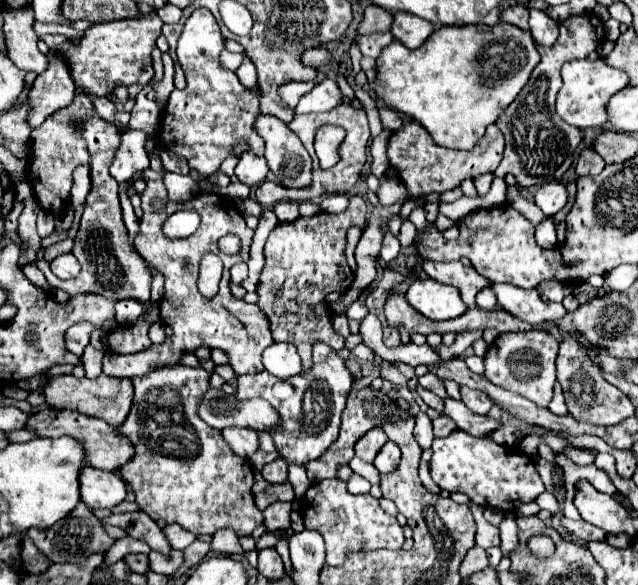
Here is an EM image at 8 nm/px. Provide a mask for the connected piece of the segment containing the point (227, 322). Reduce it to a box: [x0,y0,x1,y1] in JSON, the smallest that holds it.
[104,169,274,377]

